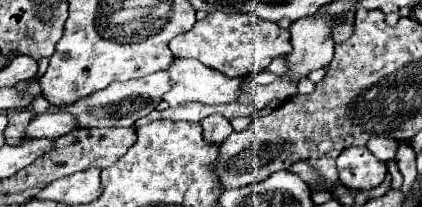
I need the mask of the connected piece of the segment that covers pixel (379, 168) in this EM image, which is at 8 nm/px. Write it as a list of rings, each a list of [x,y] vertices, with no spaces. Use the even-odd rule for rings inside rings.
[[[350,147],[336,159],[340,183],[346,189],[372,189],[386,177],[386,165],[378,161],[366,147]]]

